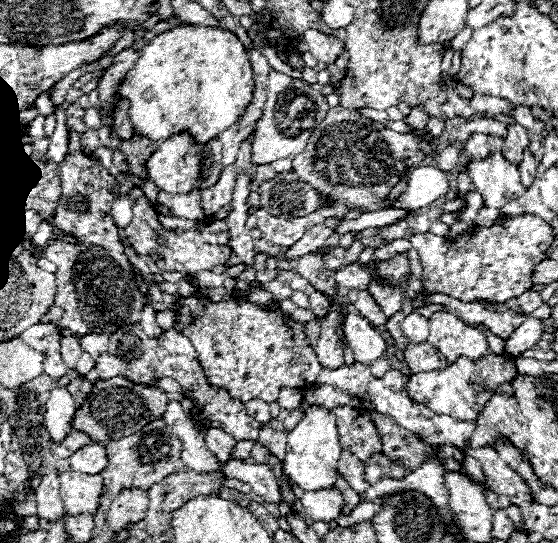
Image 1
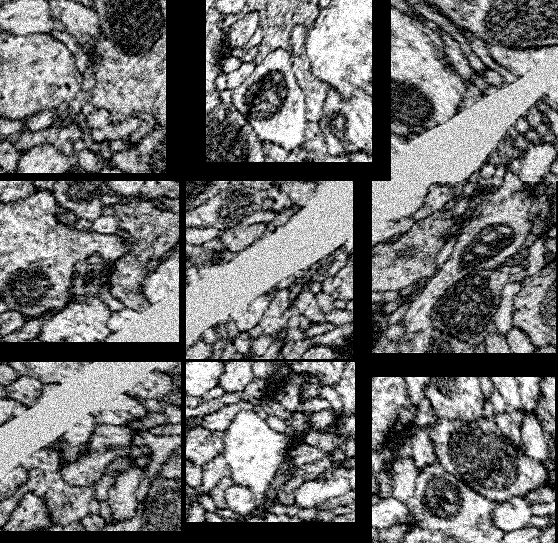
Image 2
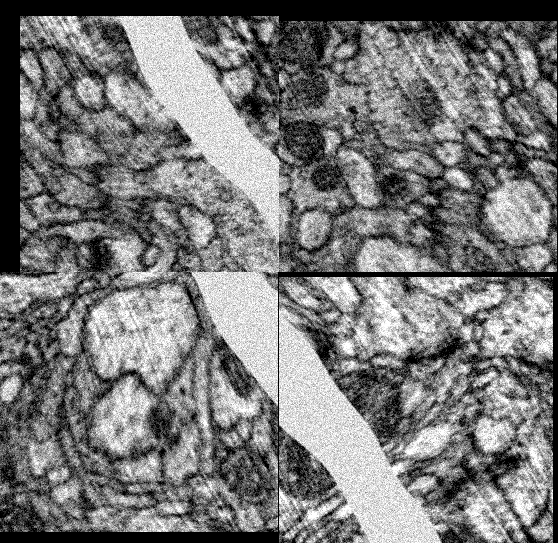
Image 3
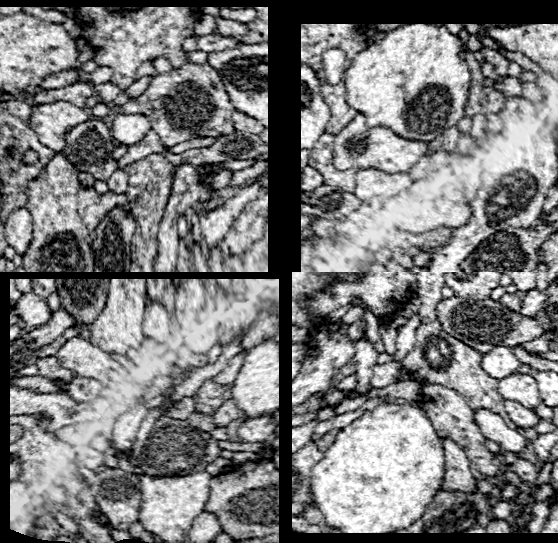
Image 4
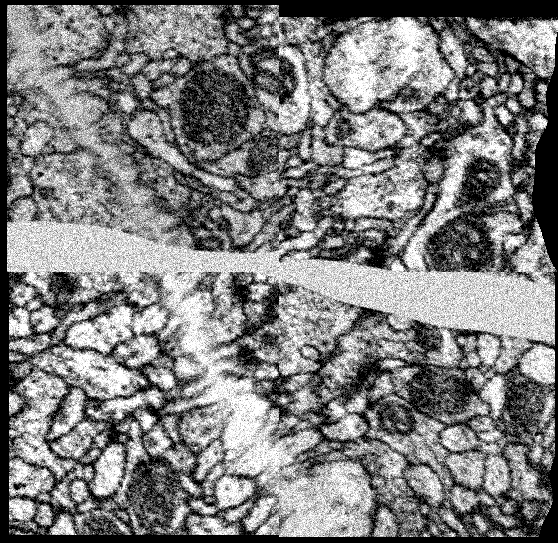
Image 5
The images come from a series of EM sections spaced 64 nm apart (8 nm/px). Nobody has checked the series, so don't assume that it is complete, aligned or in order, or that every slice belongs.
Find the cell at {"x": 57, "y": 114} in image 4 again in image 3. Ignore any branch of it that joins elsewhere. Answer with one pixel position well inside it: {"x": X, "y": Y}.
{"x": 495, "y": 436}

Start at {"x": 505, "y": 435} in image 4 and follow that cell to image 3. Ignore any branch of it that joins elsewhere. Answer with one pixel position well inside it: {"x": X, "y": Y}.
{"x": 311, "y": 231}

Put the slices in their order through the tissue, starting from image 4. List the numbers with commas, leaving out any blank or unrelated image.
4, 2, 5, 1, 3

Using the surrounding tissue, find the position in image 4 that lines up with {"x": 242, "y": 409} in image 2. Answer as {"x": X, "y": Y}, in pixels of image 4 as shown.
{"x": 251, "y": 355}

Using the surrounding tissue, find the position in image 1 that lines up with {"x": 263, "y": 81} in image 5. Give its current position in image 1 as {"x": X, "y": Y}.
{"x": 305, "y": 125}

